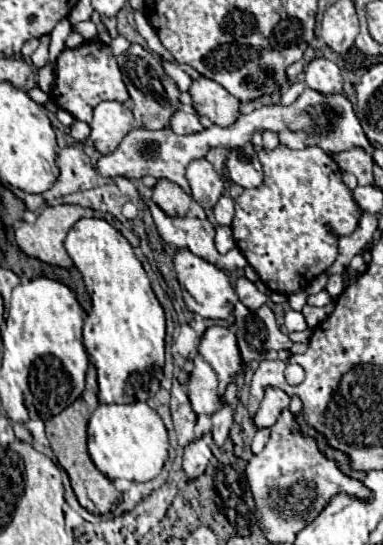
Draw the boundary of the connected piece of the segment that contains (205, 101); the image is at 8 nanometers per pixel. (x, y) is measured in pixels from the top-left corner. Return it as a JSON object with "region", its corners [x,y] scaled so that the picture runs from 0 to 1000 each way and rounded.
{"region":[[[517,141],[501,149],[496,178],[517,211],[543,215],[554,226],[574,233],[606,229],[621,215],[627,185],[543,141]]]}

